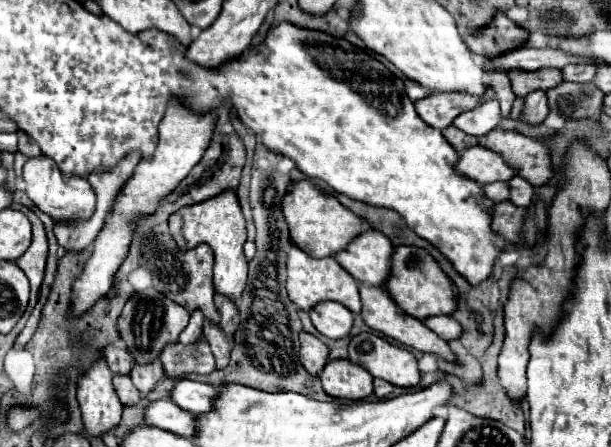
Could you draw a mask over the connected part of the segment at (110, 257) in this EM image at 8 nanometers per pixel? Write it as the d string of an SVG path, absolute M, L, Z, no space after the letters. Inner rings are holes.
M174 101L168 105L168 111L158 127L160 139L158 139L156 155L152 159L142 159L138 163L138 167L134 169L132 177L122 187L122 191L120 191L120 195L106 219L104 229L94 239L92 257L86 261L82 275L78 277L78 281L72 287L74 289L74 295L72 295L72 313L74 315L88 311L102 295L106 295L110 291L112 277L128 253L134 221L140 215L154 213L158 201L162 197L166 197L190 173L190 169L200 161L204 149L210 143L214 121L216 121L216 115L212 115L212 113L210 115L194 115L192 111L186 111L184 107L178 107L178 103L174 103Z

